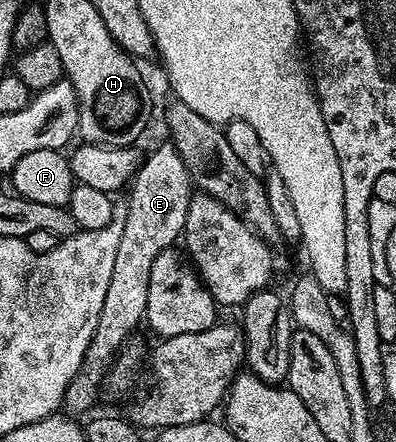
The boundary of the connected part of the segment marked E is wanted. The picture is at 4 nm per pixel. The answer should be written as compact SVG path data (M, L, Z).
M163 142L162 145L159 146L158 149L155 150L154 153L151 154L150 157L143 159L141 163L139 163L132 179L128 184L128 193L130 192L130 201L124 204L126 210L126 217L124 218L124 234L120 238L120 247L116 250L116 263L112 265L112 279L108 282L108 290L106 291L104 297L104 310L100 310L100 322L96 322L96 334L92 334L92 342L88 342L88 350L84 354L84 362L80 366L80 370L76 374L76 378L72 378L72 382L68 382L68 390L64 394L64 398L62 399L62 403L64 405L65 411L70 414L78 414L74 412L86 412L89 413L94 403L98 400L98 391L101 390L102 384L104 388L104 381L109 377L111 368L114 367L114 361L118 358L118 353L122 351L123 348L127 347L130 335L133 334L134 331L138 328L138 323L141 325L143 323L144 317L146 315L146 307L148 306L148 278L151 277L151 269L152 262L155 261L156 256L160 254L161 251L164 251L166 248L174 248L176 242L174 239L181 237L183 235L186 219L188 218L188 206L190 205L190 198L192 195L192 181L190 175L188 174L188 170L184 166L184 162L180 154L176 151L173 144L169 142Z

